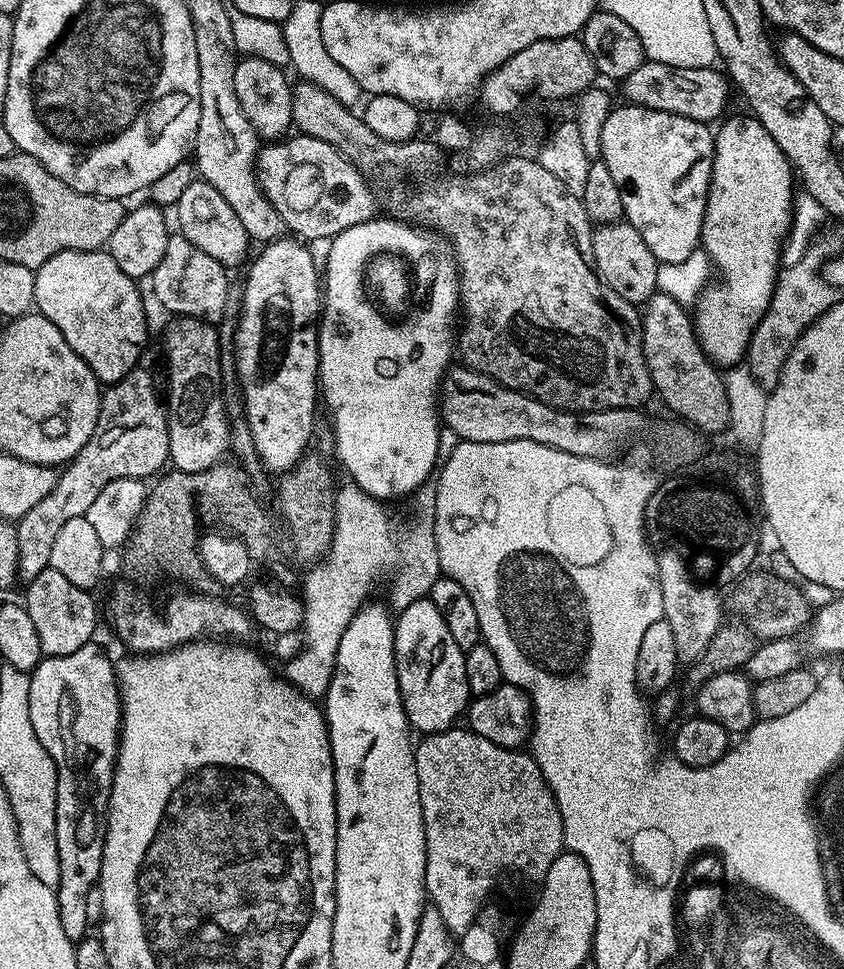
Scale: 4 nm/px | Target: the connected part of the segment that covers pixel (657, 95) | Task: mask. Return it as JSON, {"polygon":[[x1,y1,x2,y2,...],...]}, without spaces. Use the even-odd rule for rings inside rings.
{"polygon":[[645,59,644,64,634,70,634,74,622,81,622,88,631,105,673,112,682,118,711,125,712,120,719,121,725,115,723,112,728,104,728,88,730,89,727,75,723,71,716,71,715,67,683,68]]}

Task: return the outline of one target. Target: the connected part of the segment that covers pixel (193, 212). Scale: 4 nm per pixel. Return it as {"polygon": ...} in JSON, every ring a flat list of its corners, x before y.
{"polygon":[[203,178,196,179,182,193,182,198,178,198,174,215,176,215,177,222,180,223,179,235,185,236,190,243,198,246,198,250,210,254,210,258,214,258,225,268,235,269,235,264,249,259,250,239,245,227,239,222,234,210,230,208,229,202,226,202,226,198,222,198,222,194,218,194,218,190,214,190,214,186,207,184]]}

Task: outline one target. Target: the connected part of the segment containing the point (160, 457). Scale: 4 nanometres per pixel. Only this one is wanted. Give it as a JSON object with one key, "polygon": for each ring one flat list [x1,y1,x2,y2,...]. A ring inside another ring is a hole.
{"polygon":[[138,366,117,384,103,389,93,436,57,475,54,490,50,490,50,494,46,494,34,510,21,516,16,524,19,579,24,582,33,580,48,568,50,549,54,547,54,538,58,538,58,530,62,530,70,518,87,516,94,498,102,494,106,485,118,478,147,481,148,476,155,477,169,463,169,450,168,409,161,393,160,396,156,393,151,374,144,366]]}

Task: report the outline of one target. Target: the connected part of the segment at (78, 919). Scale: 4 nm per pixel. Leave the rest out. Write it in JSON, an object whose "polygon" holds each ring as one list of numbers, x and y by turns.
{"polygon":[[93,642,82,646,82,650,74,650,74,654,62,654,61,656,44,656,40,665,33,668,30,675,30,726,34,726,34,734,38,734,38,742,46,746,50,758,54,758,56,763,56,773,58,774,58,790,56,791,56,825,54,835,58,837,58,870,60,871,59,885,54,889,54,906,58,910,58,918,62,918,62,930,66,933,66,938,73,942,79,942,89,935,90,925,86,918,86,897,90,890,100,883,100,871,102,870,102,850,104,849,104,839,106,838,106,826,108,825,108,803,112,793,112,783,114,782,114,770,116,769,116,756,120,753,120,686,118,683,118,672,114,667,114,660,107,656]]}

